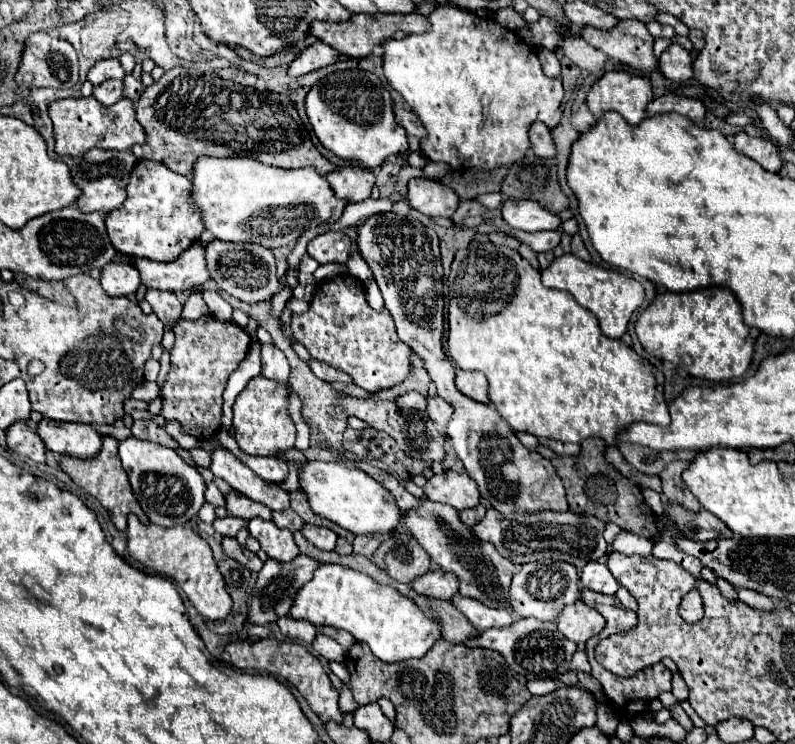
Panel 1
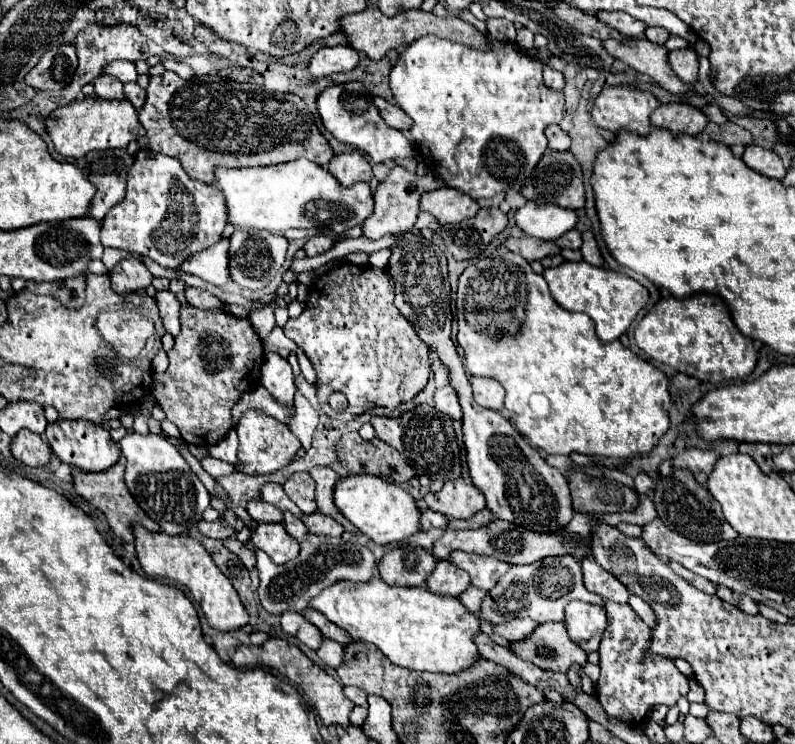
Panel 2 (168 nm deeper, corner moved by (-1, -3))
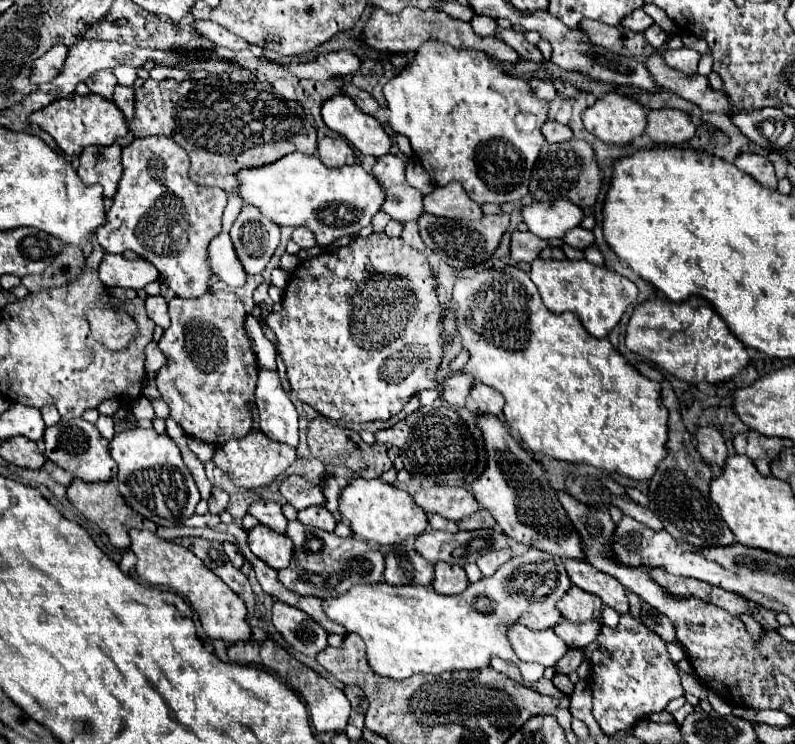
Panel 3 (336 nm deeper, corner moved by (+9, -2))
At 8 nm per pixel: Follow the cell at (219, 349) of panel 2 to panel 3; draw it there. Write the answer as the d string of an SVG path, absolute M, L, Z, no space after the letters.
M225 290L207 292L201 298L193 300L175 296L169 302L169 316L171 326L163 332L163 338L159 340L159 348L169 362L157 372L155 382L163 400L171 408L171 418L185 430L187 436L193 436L209 444L223 444L231 438L247 436L247 432L253 428L251 410L255 408L253 392L257 384L259 366L245 336L243 302L235 294Z

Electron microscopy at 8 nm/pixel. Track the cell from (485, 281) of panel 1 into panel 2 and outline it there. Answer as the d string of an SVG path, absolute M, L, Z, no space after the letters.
M505 253L499 257L487 257L477 263L469 263L467 269L459 277L459 289L457 289L457 321L459 321L459 331L457 331L457 343L461 345L465 357L465 371L467 375L477 375L477 377L493 377L497 379L503 389L505 389L505 409L509 411L509 421L519 429L521 435L529 439L529 443L549 455L569 455L569 453L583 453L583 455L603 455L603 457L621 457L621 459L631 459L639 453L651 451L657 441L665 435L669 429L669 407L671 407L671 397L667 391L667 375L659 369L655 369L651 363L645 359L637 357L633 351L621 345L621 341L611 341L603 343L599 341L595 333L595 325L591 317L585 313L571 313L555 303L555 299L549 293L549 287L541 275L537 275L527 259L515 255L515 253Z

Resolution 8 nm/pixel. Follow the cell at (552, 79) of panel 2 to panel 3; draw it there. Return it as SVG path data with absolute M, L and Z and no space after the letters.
M533 78L533 80L529 82L529 86L531 86L533 94L537 94L541 100L551 102L551 100L557 96L557 90L555 90L555 86L553 86L551 82L545 82L545 80L537 80L537 78Z

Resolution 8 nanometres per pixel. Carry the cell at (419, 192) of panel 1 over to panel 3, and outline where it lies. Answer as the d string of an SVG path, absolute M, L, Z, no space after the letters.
M451 182L443 188L435 188L433 194L423 198L425 212L433 216L445 218L465 218L465 220L481 220L483 212L461 188L461 184Z

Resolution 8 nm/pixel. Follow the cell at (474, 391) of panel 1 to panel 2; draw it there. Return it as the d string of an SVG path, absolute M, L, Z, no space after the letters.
M471 377L471 387L473 387L473 397L481 407L501 411L503 409L503 397L505 391L495 379L487 377Z

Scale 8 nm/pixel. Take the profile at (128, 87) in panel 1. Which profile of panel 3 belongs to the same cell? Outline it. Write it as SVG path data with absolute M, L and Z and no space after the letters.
M115 86L113 102L123 112L125 120L129 122L133 118L133 90L131 88L125 88L125 86Z

